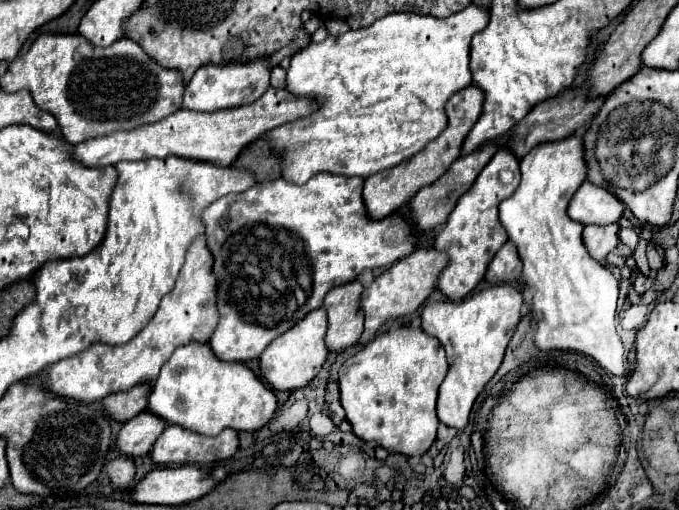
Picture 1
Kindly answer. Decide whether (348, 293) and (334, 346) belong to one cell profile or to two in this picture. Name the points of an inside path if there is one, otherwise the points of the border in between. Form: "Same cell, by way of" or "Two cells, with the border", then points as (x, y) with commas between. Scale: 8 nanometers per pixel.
Same cell, by way of (338, 320)

